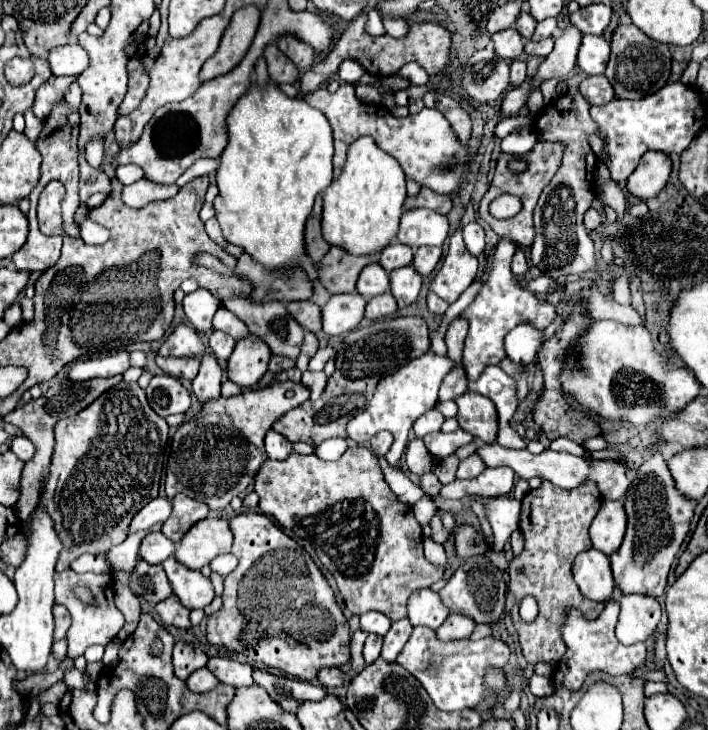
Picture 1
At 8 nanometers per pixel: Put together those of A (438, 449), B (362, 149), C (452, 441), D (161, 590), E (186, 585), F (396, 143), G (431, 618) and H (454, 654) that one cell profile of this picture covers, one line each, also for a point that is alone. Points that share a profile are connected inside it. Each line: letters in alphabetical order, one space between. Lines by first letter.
A C
B
D
E
F
G
H

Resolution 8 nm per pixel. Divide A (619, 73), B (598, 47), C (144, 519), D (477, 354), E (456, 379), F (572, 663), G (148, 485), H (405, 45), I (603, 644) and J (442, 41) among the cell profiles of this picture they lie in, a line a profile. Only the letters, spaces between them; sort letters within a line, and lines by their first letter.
A
B
C
D
E
F I
G
H J

